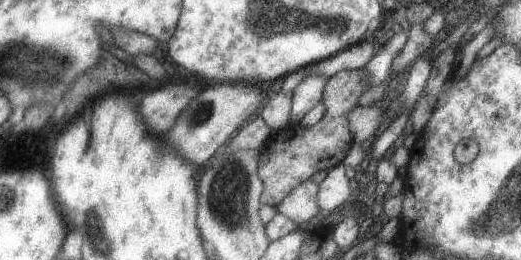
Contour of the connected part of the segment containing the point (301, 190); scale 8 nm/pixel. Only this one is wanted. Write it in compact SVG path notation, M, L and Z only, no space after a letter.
M307 179L305 183L294 188L276 208L279 213L295 220L300 226L307 225L322 217L317 196L318 185Z

